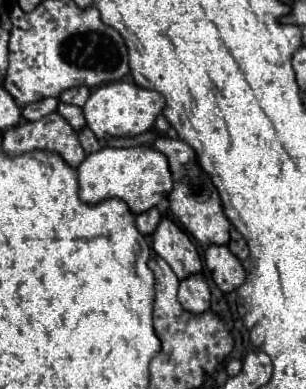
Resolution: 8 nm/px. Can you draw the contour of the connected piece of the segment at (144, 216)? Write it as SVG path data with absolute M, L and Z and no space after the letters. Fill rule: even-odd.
M154 207L150 211L144 211L140 215L136 215L136 227L142 235L152 235L156 225L160 223L160 211Z

